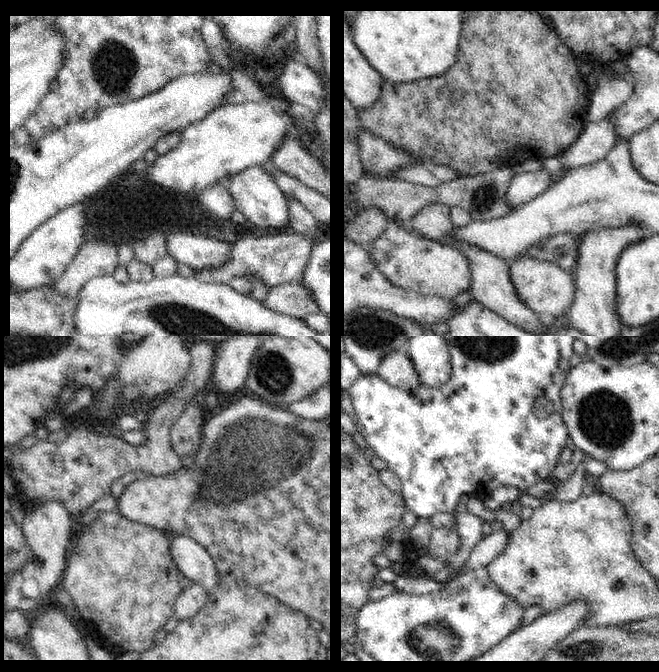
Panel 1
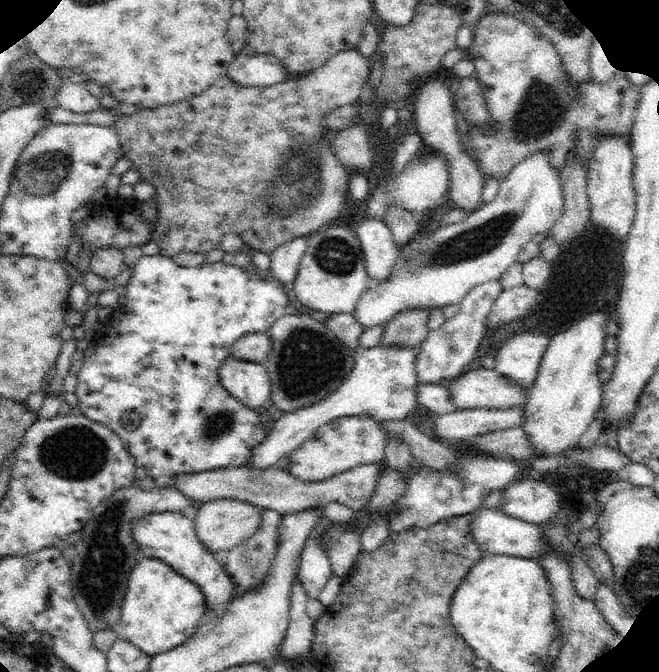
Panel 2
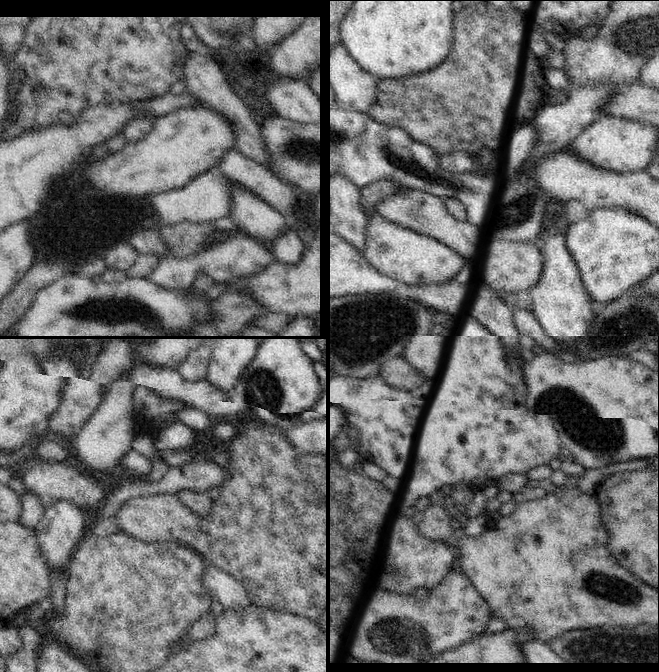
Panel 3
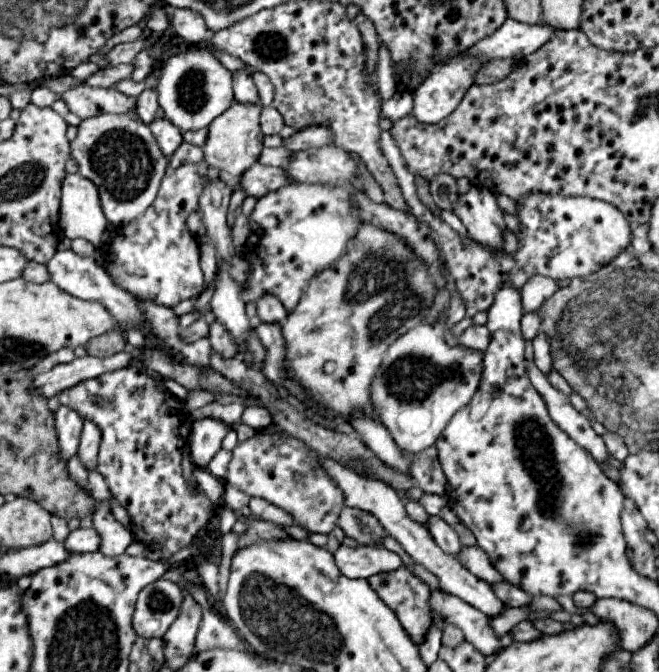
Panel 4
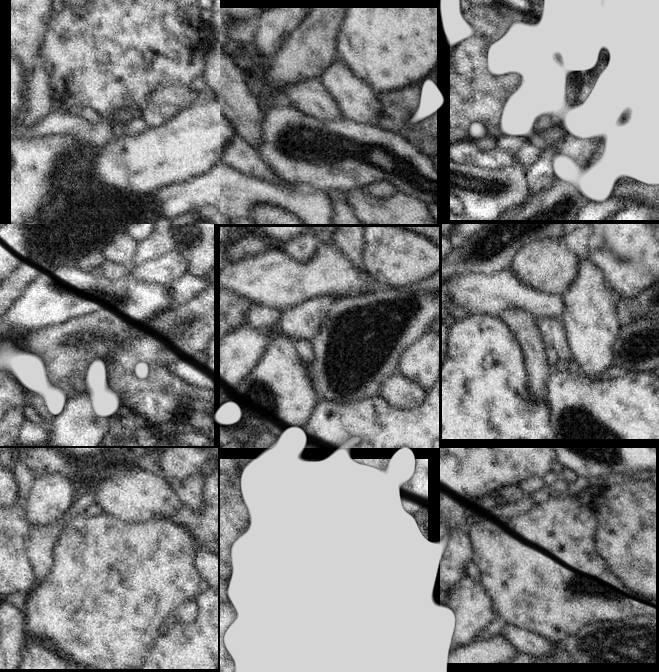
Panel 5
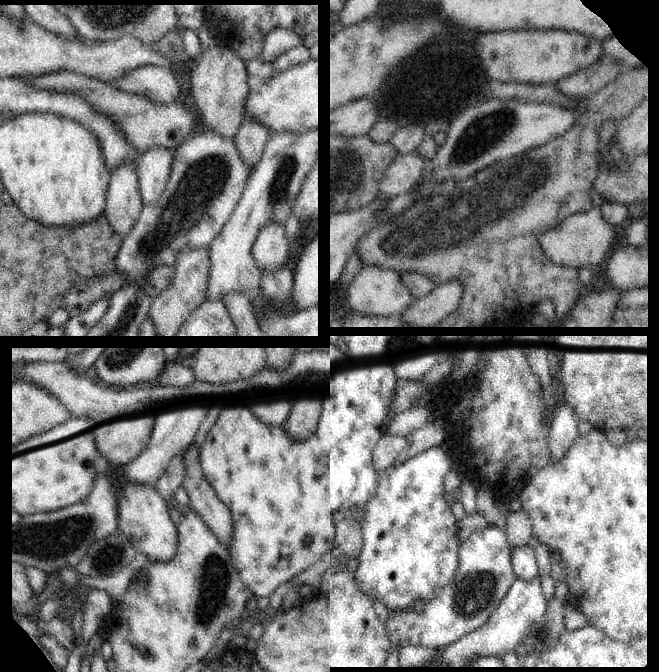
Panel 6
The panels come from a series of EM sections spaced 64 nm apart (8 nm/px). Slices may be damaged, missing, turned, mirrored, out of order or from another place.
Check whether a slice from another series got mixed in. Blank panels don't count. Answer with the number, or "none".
4

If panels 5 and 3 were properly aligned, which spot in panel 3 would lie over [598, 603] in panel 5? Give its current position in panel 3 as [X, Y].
[596, 607]

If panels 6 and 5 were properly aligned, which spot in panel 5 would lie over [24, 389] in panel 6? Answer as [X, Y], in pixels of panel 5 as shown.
[596, 147]

